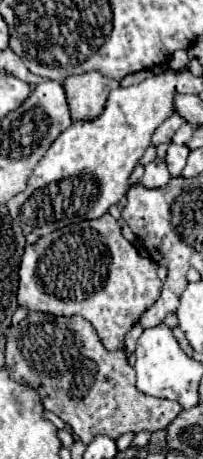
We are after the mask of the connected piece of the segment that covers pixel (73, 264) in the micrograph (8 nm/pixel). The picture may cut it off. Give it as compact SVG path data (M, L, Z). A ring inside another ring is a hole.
M106 213L94 221L82 221L78 225L56 229L54 233L40 237L34 245L26 245L20 263L20 283L16 297L20 305L28 307L28 311L44 311L52 315L80 315L88 319L98 331L104 347L118 349L124 347L126 331L160 295L162 281L158 279L156 269L158 263L154 263L150 257L140 257L138 249L120 233L120 223L110 213Z

